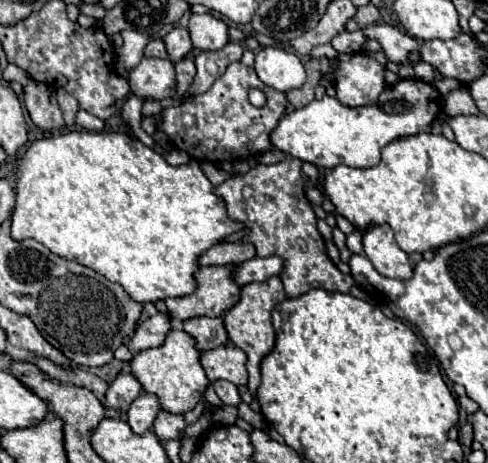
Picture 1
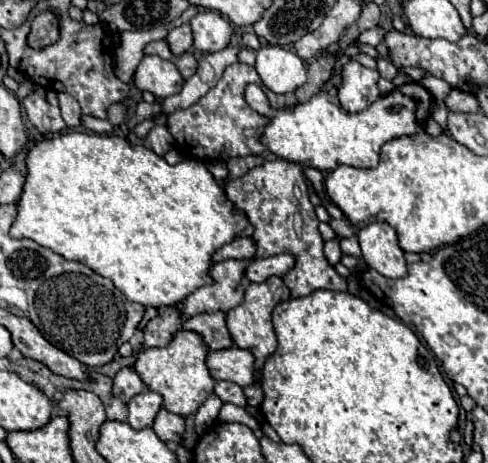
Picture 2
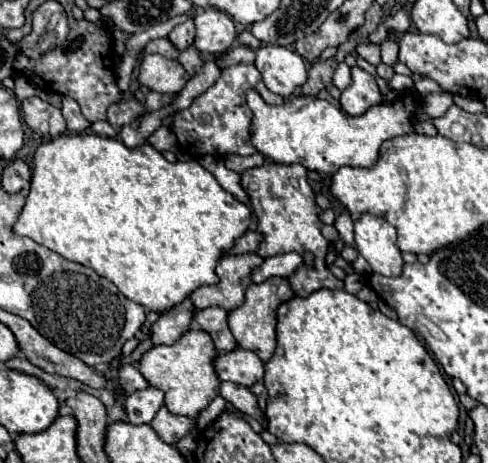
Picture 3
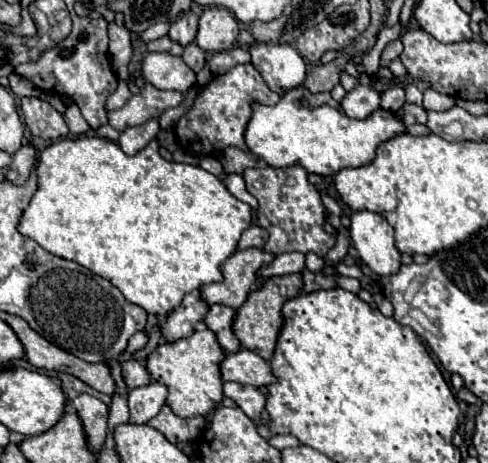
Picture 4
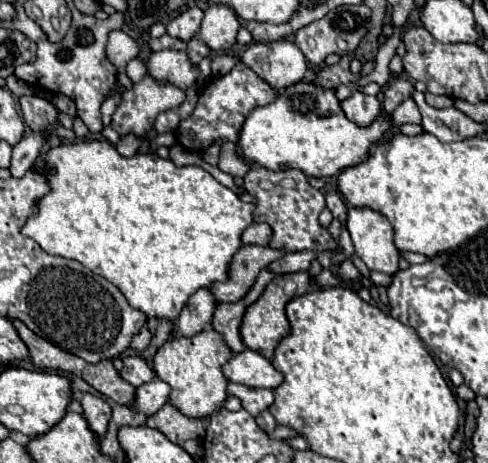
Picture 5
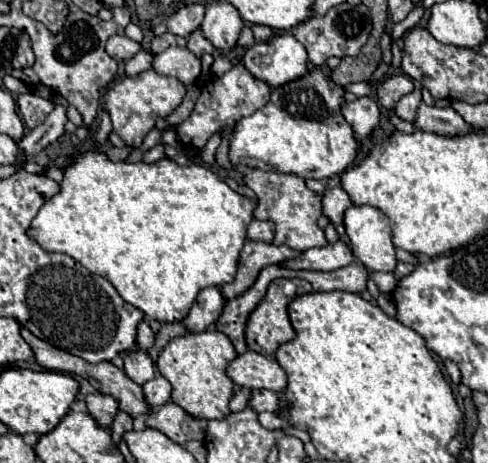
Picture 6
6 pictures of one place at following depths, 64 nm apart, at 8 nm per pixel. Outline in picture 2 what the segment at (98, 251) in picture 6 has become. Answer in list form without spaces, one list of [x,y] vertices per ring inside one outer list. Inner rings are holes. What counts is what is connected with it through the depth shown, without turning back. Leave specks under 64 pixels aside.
[[[66,132],[34,144],[28,152],[28,170],[18,214],[10,228],[12,238],[30,238],[56,254],[86,264],[96,274],[110,278],[128,300],[142,306],[172,306],[200,286],[210,284],[210,256],[234,240],[248,226],[244,214],[232,214],[232,202],[214,182],[200,160],[184,160],[170,166],[144,144],[132,144],[124,136],[94,132]]]

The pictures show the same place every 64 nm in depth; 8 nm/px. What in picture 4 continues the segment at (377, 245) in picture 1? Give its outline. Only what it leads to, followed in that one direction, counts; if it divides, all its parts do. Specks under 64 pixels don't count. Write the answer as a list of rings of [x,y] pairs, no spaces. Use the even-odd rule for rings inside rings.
[[[352,212],[350,236],[358,256],[380,276],[392,276],[400,270],[400,252],[394,244],[394,228],[384,216],[374,212]]]

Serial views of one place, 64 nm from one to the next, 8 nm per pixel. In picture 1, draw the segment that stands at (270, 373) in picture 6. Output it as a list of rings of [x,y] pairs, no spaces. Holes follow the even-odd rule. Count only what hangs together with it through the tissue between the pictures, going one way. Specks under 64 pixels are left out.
[[[220,346],[208,352],[200,354],[200,364],[210,380],[214,384],[216,380],[228,380],[236,386],[242,386],[248,382],[246,372],[246,354],[234,346]]]

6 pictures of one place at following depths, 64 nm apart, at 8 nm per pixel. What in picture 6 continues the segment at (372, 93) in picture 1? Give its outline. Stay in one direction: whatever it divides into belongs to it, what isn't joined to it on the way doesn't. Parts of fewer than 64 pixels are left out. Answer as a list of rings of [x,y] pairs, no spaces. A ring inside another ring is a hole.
[[[368,96],[356,98],[354,102],[344,102],[342,114],[344,114],[346,122],[354,128],[354,134],[360,140],[370,136],[370,132],[378,126],[378,120],[380,120],[380,108],[378,108],[376,100],[368,98]]]

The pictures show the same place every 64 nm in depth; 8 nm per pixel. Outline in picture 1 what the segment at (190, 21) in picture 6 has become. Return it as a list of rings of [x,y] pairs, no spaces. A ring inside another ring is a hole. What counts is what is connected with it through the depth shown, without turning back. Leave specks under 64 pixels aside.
[[[174,28],[164,36],[164,44],[168,50],[170,62],[180,62],[188,52],[192,52],[190,34],[186,28]]]

